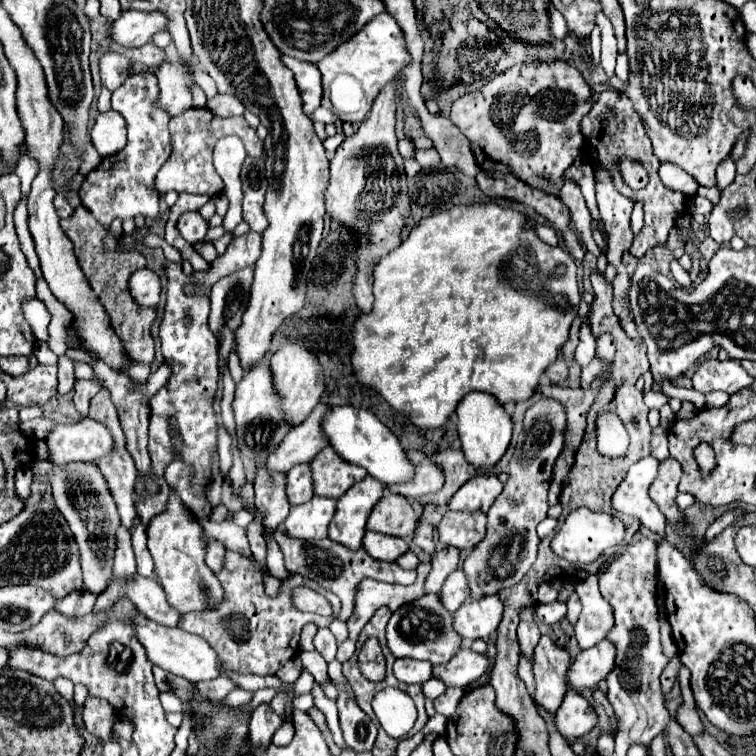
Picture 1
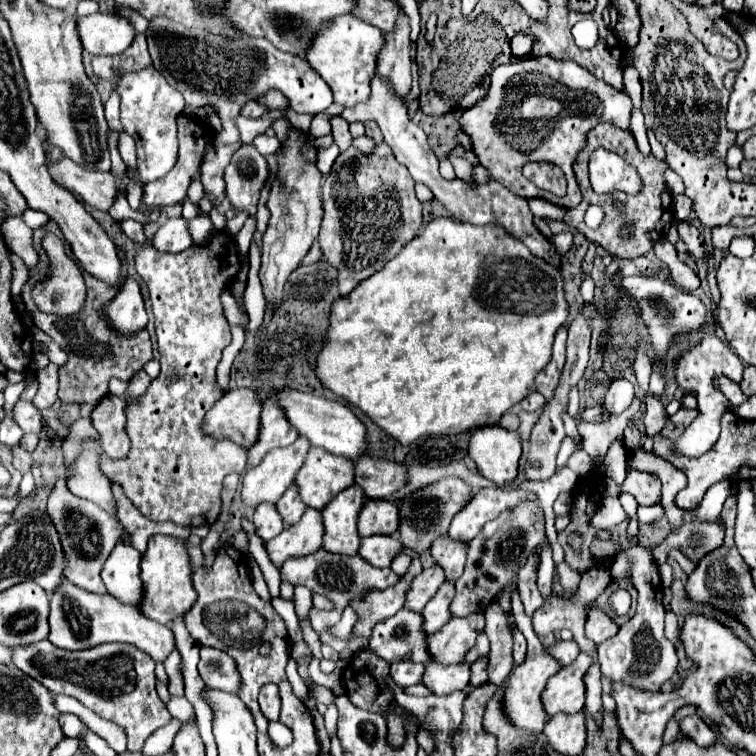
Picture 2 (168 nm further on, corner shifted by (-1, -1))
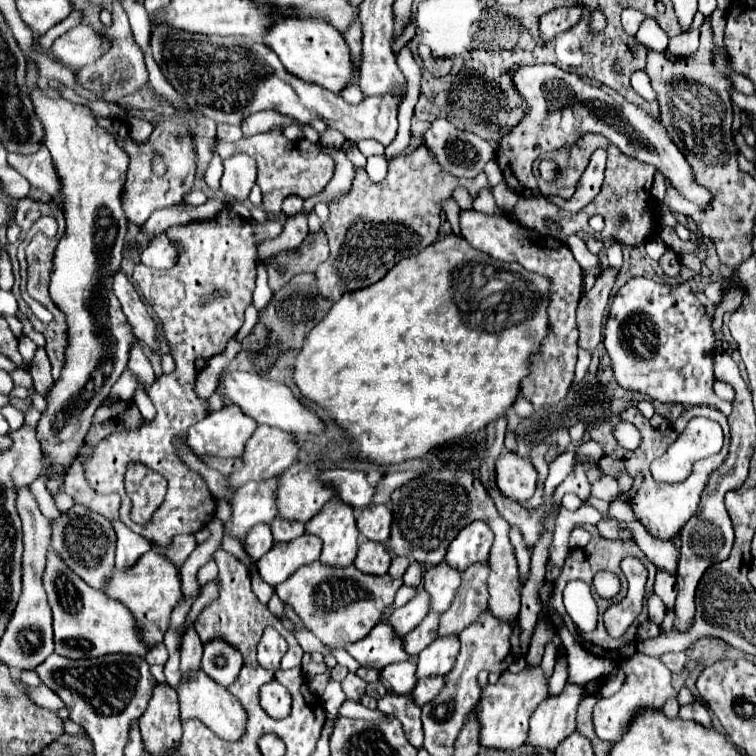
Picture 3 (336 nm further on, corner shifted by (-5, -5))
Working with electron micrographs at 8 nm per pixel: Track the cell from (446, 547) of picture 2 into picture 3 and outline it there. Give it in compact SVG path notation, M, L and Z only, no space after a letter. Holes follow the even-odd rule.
M446 561L430 567L424 573L424 589L432 597L430 609L436 613L444 613L450 607L452 597L456 595L456 589L460 587L460 581L462 581L462 573L450 567Z

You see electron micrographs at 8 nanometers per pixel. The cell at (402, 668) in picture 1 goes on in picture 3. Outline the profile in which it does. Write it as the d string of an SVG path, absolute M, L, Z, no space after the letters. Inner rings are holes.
M400 661L388 665L380 675L390 683L390 687L398 695L410 695L412 687L416 687L416 661Z

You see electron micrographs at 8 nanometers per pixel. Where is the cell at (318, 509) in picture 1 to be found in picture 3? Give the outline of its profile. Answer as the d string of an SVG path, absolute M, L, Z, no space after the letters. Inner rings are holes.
M304 533L302 537L288 541L288 543L276 543L264 557L256 561L258 573L262 579L276 587L278 583L286 581L298 567L312 563L320 557L322 541L314 535Z

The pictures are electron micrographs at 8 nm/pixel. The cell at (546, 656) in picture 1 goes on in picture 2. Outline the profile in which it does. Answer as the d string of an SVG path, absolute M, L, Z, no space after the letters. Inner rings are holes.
M516 581L512 583L512 615L514 615L514 621L516 621L516 627L524 633L524 637L528 639L528 653L526 653L526 659L522 665L514 667L512 673L506 677L504 681L504 713L508 719L512 719L512 725L520 727L520 729L526 729L526 731L532 731L532 733L540 733L544 729L544 705L542 705L542 689L546 687L546 681L560 669L560 663L550 657L544 649L544 645L540 643L540 639L536 637L534 629L532 629L532 623L530 623L530 617L524 613L524 605L518 597L518 589L516 589Z

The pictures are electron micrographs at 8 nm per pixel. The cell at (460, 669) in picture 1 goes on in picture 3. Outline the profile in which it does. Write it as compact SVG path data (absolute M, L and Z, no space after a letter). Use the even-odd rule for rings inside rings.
M426 677L426 679L418 679L412 697L414 697L414 701L422 707L424 703L432 701L432 697L436 697L436 693L440 693L442 687L444 687L444 677Z

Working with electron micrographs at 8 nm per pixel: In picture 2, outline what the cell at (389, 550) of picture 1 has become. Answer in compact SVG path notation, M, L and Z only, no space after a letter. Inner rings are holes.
M372 535L364 537L358 549L358 555L364 557L374 567L390 567L392 559L402 551L402 543L396 537Z

